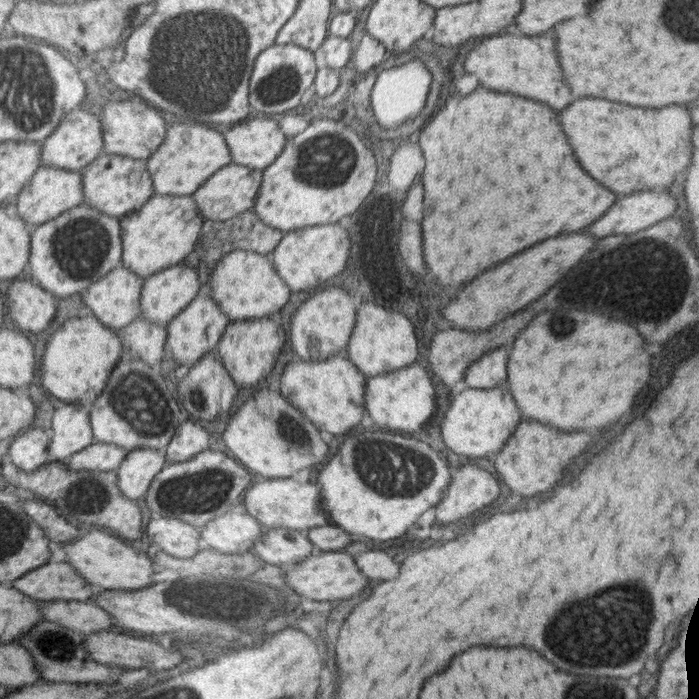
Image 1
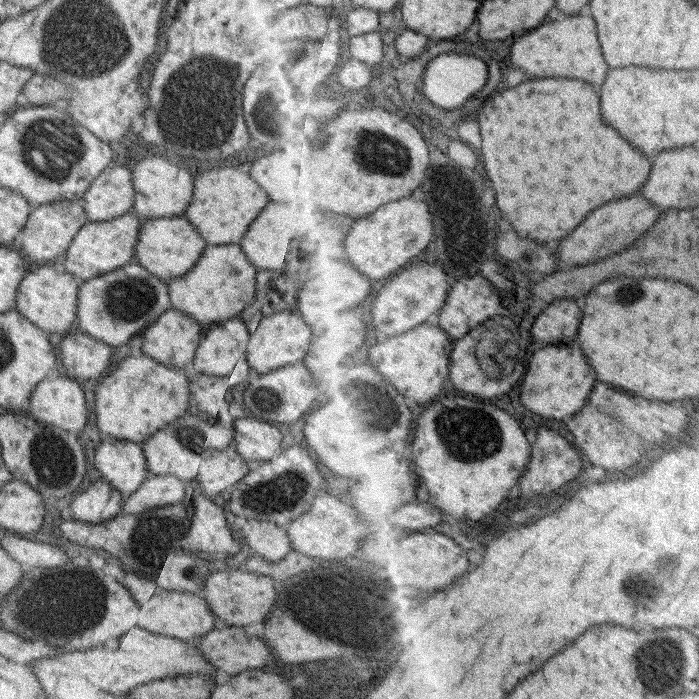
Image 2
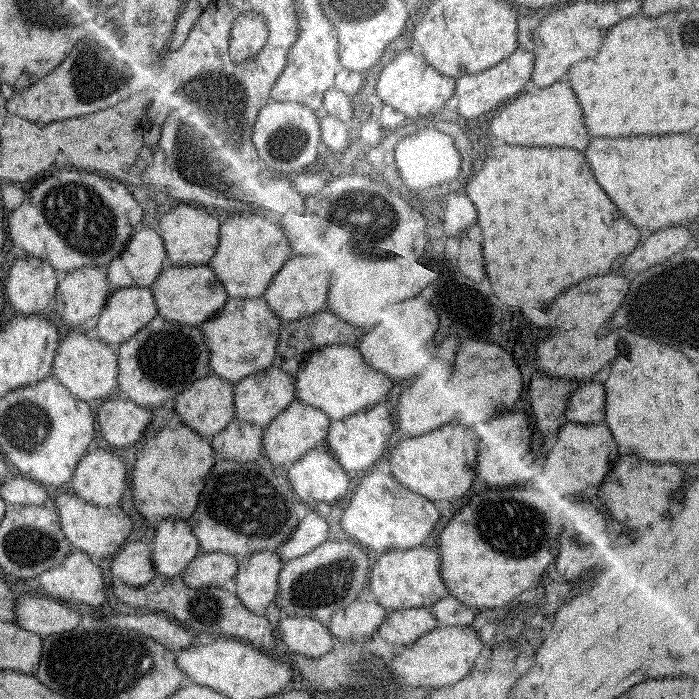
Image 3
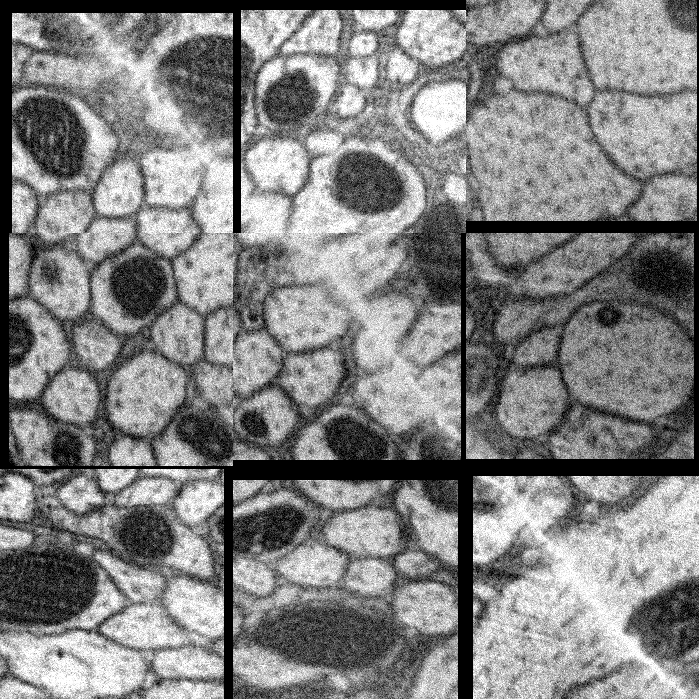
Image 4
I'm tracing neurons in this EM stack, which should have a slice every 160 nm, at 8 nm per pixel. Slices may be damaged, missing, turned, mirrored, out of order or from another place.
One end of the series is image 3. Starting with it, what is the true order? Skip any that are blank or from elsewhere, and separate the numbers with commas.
3, 1, 4, 2

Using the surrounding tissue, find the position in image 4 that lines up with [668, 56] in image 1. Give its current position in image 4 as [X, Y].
[676, 48]

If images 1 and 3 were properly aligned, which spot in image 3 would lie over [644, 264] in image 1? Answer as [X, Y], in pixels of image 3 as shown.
[686, 289]

